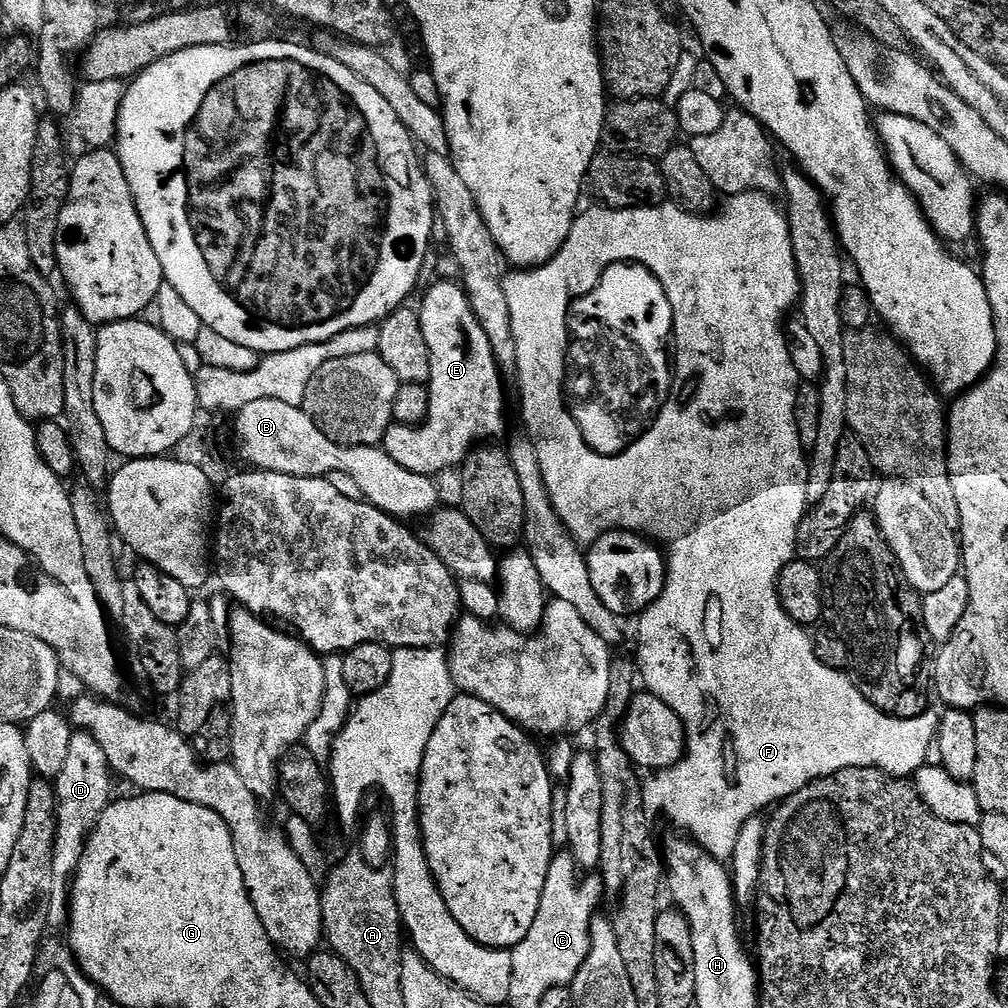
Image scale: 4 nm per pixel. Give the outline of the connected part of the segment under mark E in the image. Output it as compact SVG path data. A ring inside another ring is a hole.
M433 283L427 289L424 301L418 308L421 332L428 347L431 379L428 380L428 414L415 426L399 422L393 423L384 436L383 449L406 470L423 476L439 477L439 472L447 468L455 469L463 465L468 453L481 442L492 442L495 436L504 432L504 384L500 381L502 371L492 353L490 338L480 325L475 310L471 306L467 292L459 283Z

